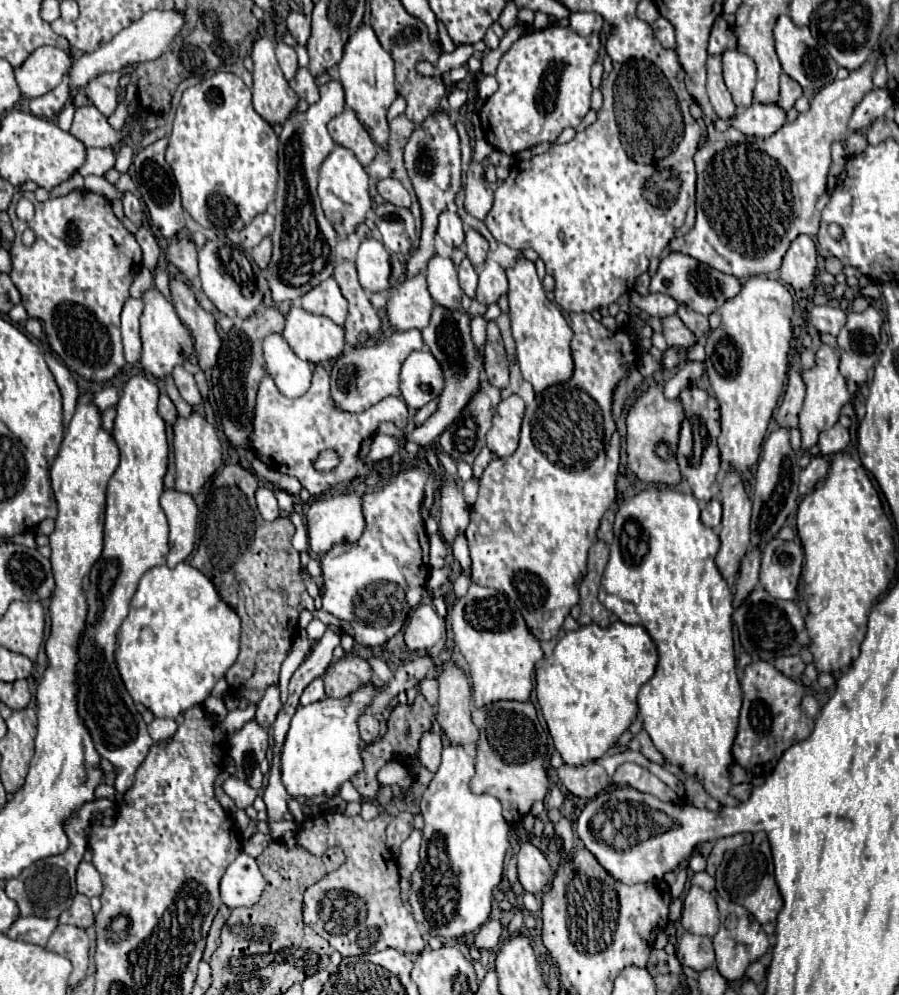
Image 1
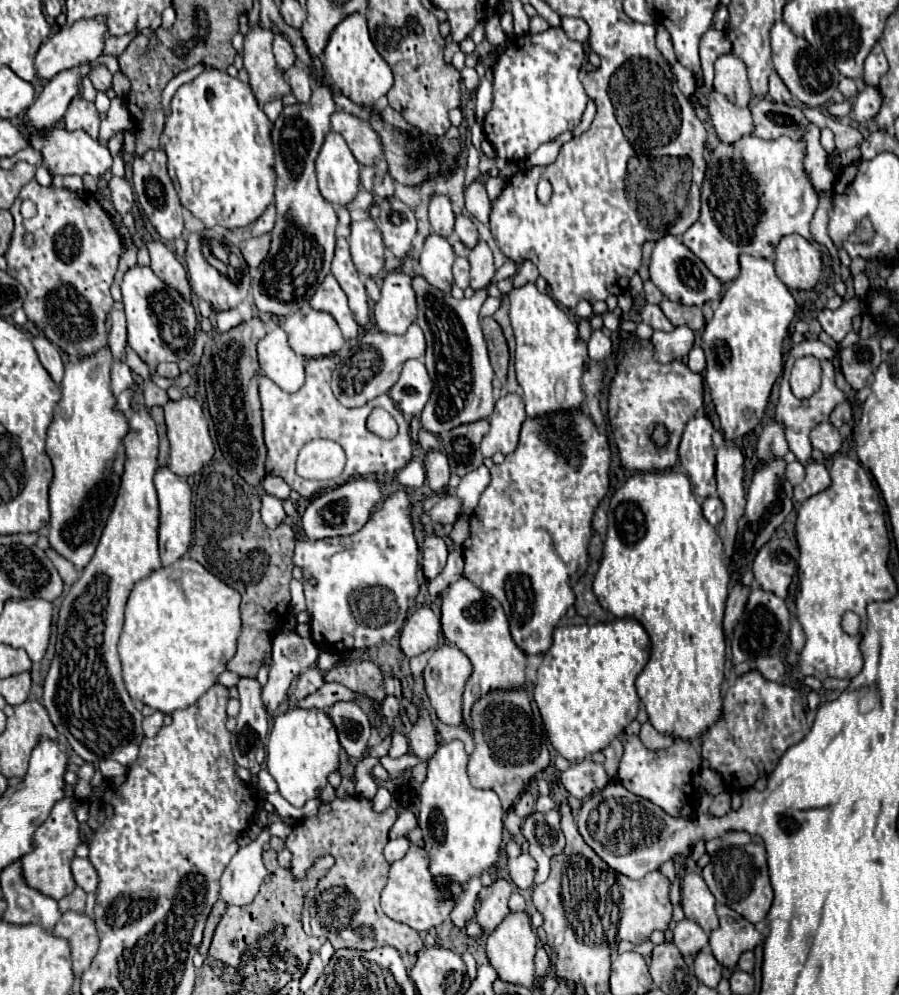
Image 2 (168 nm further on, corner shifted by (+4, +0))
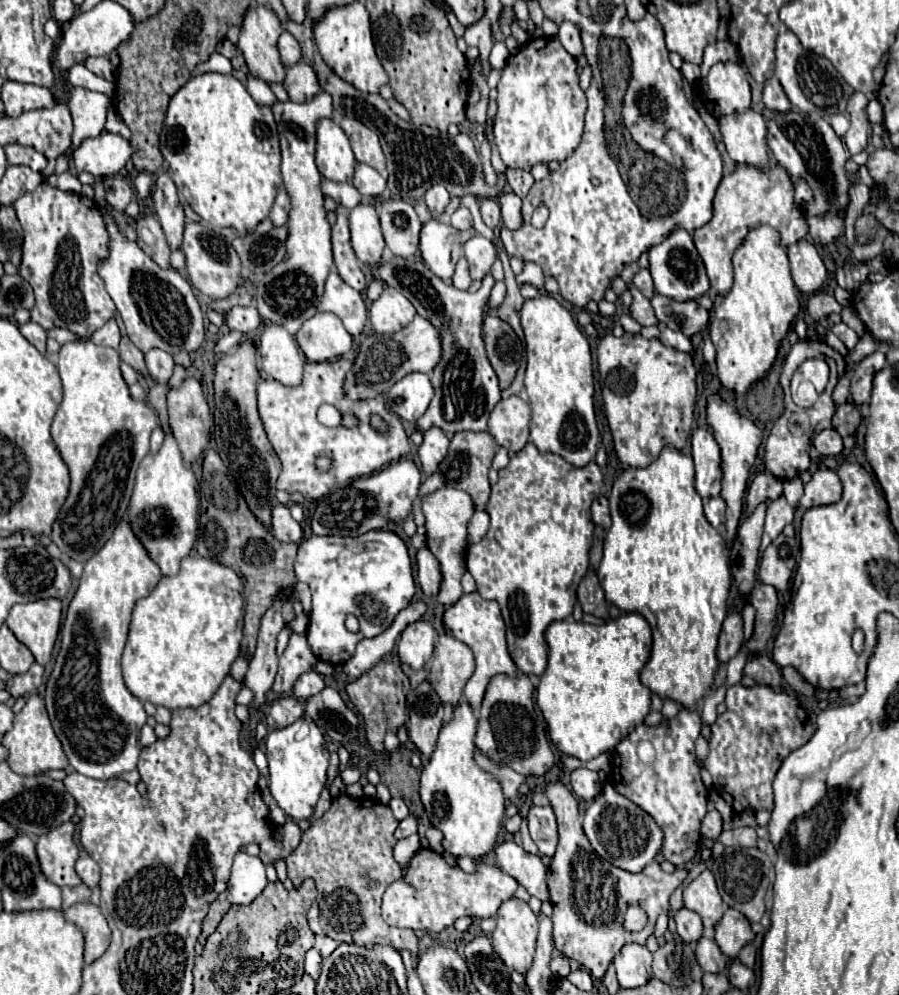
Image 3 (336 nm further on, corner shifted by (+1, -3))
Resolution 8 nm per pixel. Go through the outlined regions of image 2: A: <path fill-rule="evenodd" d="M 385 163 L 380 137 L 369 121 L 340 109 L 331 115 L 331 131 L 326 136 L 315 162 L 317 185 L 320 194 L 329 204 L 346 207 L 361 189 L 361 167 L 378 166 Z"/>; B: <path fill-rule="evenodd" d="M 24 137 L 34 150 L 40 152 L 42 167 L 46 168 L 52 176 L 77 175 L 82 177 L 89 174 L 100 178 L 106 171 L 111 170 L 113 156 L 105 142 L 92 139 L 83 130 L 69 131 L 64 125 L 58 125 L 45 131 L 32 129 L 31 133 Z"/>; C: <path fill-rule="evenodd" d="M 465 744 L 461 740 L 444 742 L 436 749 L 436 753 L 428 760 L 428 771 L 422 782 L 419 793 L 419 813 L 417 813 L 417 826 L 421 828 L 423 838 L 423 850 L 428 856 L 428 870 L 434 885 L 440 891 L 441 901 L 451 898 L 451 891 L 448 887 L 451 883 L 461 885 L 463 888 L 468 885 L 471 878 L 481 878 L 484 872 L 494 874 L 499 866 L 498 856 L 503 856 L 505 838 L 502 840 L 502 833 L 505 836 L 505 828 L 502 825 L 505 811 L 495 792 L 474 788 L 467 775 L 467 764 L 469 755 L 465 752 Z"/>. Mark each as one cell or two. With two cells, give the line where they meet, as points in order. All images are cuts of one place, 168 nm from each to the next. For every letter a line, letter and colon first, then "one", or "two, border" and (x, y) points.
A: two, border (331, 131), (335, 131), (345, 141), (353, 158), (361, 166)
B: one
C: one

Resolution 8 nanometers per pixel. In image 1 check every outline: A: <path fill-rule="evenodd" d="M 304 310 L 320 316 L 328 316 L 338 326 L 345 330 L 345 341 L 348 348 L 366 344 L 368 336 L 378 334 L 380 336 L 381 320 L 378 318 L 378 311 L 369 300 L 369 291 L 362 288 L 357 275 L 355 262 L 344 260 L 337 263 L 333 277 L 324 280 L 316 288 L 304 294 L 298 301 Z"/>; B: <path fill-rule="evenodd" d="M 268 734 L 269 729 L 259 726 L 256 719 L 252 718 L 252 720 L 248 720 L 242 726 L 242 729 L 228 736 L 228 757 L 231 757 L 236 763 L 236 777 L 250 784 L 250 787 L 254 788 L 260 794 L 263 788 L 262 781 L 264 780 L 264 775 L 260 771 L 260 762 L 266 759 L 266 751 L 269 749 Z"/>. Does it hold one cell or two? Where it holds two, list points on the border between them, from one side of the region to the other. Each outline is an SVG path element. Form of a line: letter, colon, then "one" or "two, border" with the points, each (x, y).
A: two, border (333, 276), (348, 305), (343, 326)
B: one

